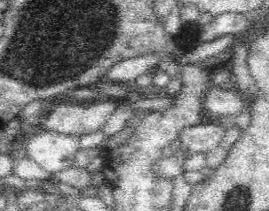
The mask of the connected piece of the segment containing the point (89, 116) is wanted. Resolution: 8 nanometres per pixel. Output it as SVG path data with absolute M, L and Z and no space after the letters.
M58 99L53 111L41 116L39 130L52 131L63 135L87 135L102 129L109 117L116 111L118 102L107 99L106 103L75 105Z

